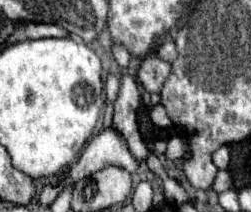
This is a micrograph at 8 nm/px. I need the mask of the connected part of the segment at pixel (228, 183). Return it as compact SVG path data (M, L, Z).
M219 171L219 173L217 173L217 179L215 179L215 183L213 183L213 189L215 189L217 193L223 193L223 191L229 191L231 187L233 187L233 181L231 181L229 173L227 173L227 171Z

